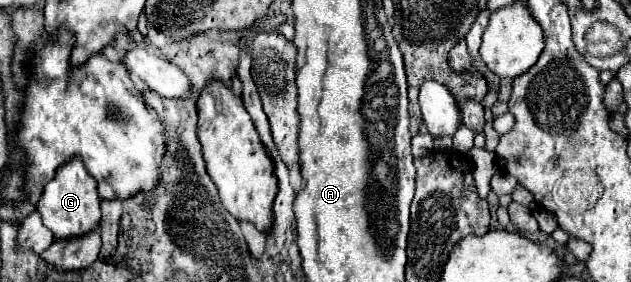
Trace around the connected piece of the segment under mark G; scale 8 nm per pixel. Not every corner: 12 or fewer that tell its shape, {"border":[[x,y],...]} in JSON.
{"border":[[81,160],[61,166],[37,210],[55,240],[99,226],[97,182]]}

